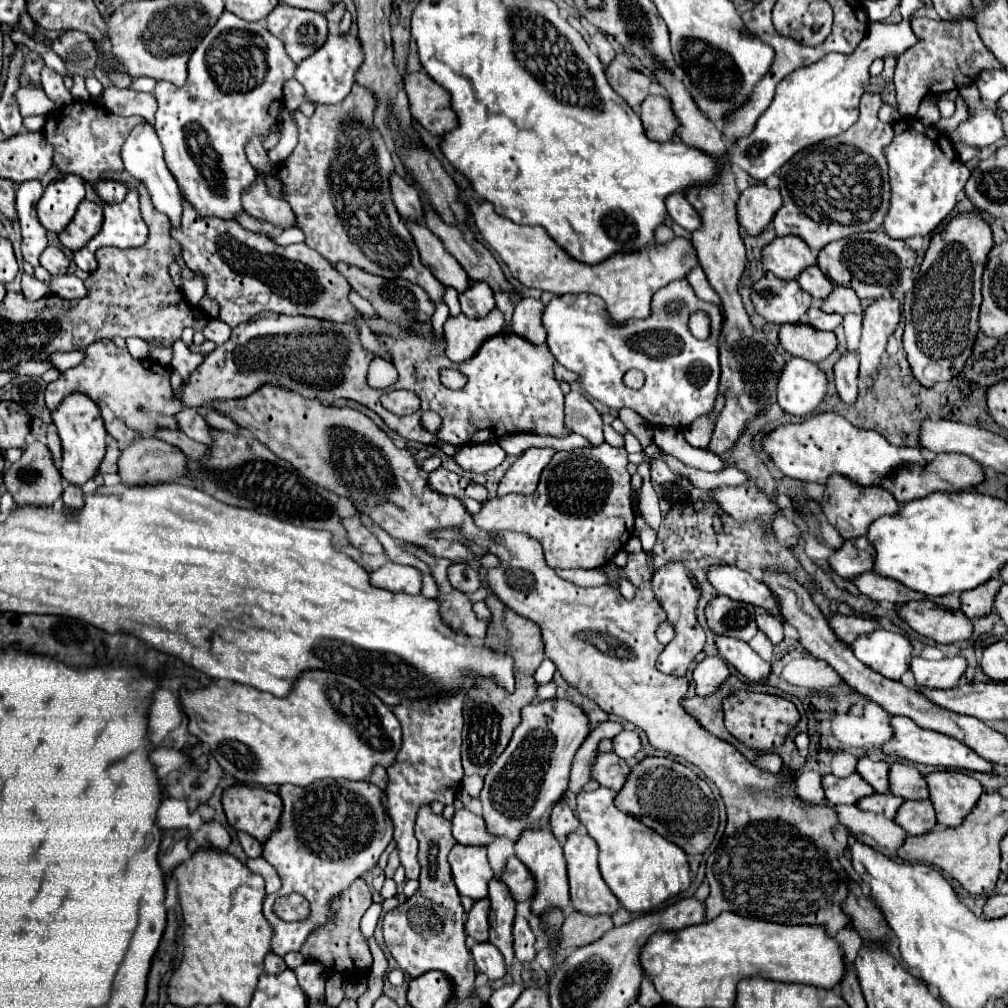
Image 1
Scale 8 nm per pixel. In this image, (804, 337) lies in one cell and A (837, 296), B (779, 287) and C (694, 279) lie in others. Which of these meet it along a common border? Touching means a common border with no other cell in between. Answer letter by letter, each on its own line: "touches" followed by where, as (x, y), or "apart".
A: apart
B: touches (792, 323)
C: apart

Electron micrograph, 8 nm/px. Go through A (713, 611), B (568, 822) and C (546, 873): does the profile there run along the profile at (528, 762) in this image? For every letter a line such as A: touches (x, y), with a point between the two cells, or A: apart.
A: apart
B: touches (551, 811)
C: touches (530, 829)

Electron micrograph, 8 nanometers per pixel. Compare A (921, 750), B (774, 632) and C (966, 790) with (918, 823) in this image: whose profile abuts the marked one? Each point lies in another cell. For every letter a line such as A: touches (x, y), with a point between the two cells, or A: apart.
A: apart
B: apart
C: touches (933, 810)

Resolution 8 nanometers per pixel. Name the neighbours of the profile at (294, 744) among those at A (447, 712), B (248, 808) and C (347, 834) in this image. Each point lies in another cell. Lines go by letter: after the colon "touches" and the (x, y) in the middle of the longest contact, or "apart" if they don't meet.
A: touches (401, 737)
B: touches (249, 785)
C: touches (323, 779)

